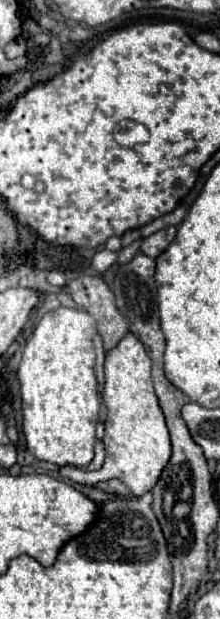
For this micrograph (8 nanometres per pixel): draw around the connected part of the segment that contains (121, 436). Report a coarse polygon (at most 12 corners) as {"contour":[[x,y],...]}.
{"contour":[[127,333],[105,353],[105,463],[75,483],[155,487],[171,439],[151,359]]}

